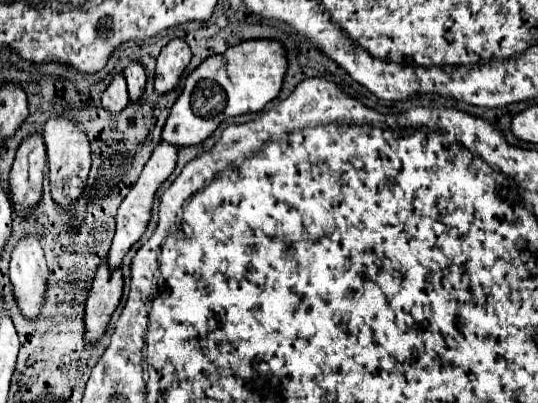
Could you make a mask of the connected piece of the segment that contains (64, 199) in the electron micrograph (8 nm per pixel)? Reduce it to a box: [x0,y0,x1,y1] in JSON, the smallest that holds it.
[43,117,91,211]

